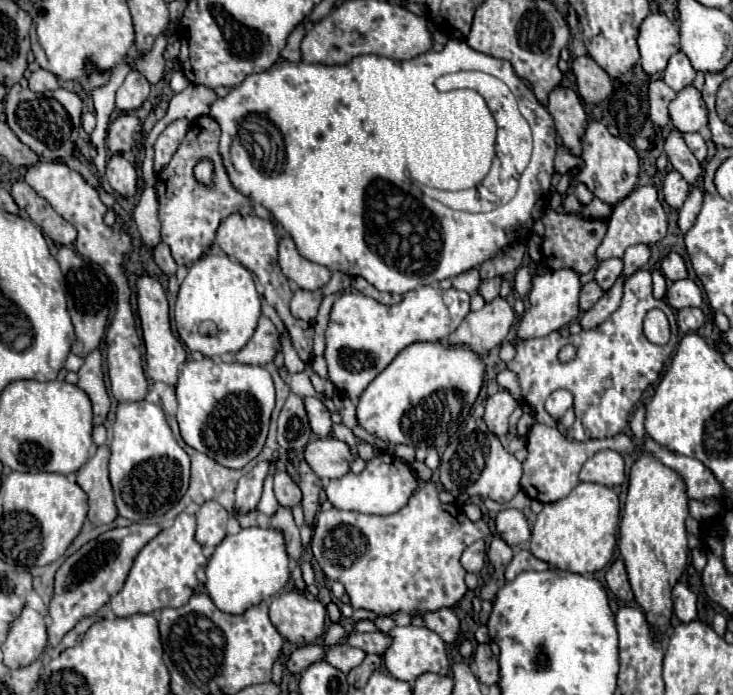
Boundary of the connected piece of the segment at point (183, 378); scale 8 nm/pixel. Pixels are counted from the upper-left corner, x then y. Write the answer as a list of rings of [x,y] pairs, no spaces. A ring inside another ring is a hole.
[[[204,357],[200,361],[186,361],[184,367],[180,369],[180,377],[176,383],[176,399],[178,399],[176,421],[186,445],[194,447],[196,451],[212,457],[214,461],[230,469],[242,469],[262,451],[268,433],[270,413],[274,409],[274,383],[266,367],[224,363],[210,357]]]

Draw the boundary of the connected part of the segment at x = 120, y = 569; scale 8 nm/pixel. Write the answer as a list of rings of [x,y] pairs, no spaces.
[[[132,523],[128,527],[110,529],[110,531],[102,533],[100,537],[96,537],[94,541],[80,547],[74,555],[70,555],[62,563],[62,567],[56,573],[54,595],[52,595],[50,609],[48,609],[48,615],[52,619],[52,623],[48,627],[48,647],[58,645],[60,639],[82,617],[94,615],[100,607],[104,607],[110,601],[110,597],[114,597],[122,589],[134,557],[160,531],[162,531],[160,525],[144,525],[144,523]]]

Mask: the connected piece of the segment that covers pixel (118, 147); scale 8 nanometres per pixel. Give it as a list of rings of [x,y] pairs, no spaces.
[[[118,113],[108,127],[108,149],[112,155],[124,155],[136,147],[140,119],[136,113]]]

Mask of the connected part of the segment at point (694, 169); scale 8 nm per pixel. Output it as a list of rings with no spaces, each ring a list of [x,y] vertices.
[[[674,127],[666,135],[666,139],[664,139],[664,151],[666,151],[672,167],[692,185],[698,179],[698,175],[702,173],[702,167],[696,161],[696,157],[692,155],[692,151],[686,147],[686,141],[682,137],[682,131],[678,131]]]

